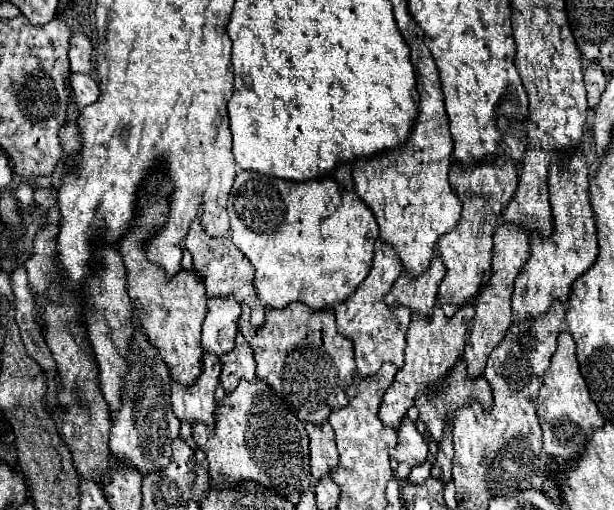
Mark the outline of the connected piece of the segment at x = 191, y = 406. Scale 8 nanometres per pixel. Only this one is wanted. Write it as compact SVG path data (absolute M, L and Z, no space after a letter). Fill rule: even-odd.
M203 354L203 374L191 386L171 384L171 404L173 414L179 422L201 422L205 426L213 426L215 416L215 388L219 384L221 362L217 356Z

